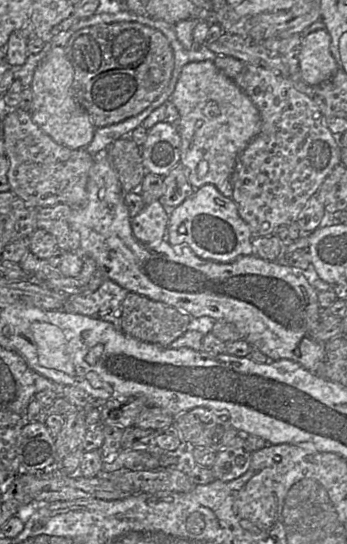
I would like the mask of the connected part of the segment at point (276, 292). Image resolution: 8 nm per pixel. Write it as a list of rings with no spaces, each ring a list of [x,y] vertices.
[[[103,154],[94,155],[94,163],[90,169],[86,191],[87,198],[85,202],[79,207],[71,207],[72,213],[70,216],[70,226],[79,237],[79,254],[83,257],[91,257],[94,259],[97,264],[98,271],[100,271],[106,279],[114,281],[128,292],[137,293],[154,301],[162,302],[168,306],[174,307],[177,310],[189,315],[193,320],[198,320],[202,317],[209,317],[214,321],[233,323],[241,332],[243,340],[249,343],[251,347],[259,349],[269,358],[270,361],[288,359],[300,364],[312,373],[320,372],[320,364],[325,358],[325,342],[318,338],[320,305],[318,302],[317,291],[308,282],[307,278],[303,274],[303,270],[290,267],[280,261],[268,261],[255,255],[243,256],[230,263],[219,263],[217,261],[198,257],[187,245],[173,246],[166,240],[150,244],[141,243],[135,238],[131,229],[132,218],[130,217],[128,208],[124,202],[124,194],[126,193],[122,189],[116,171]]]

